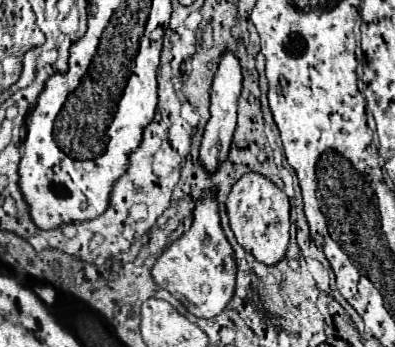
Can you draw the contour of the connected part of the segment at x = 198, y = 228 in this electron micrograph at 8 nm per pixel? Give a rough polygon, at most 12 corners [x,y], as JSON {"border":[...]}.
{"border":[[204,189],[152,275],[192,315],[218,315],[236,285],[216,189]]}

